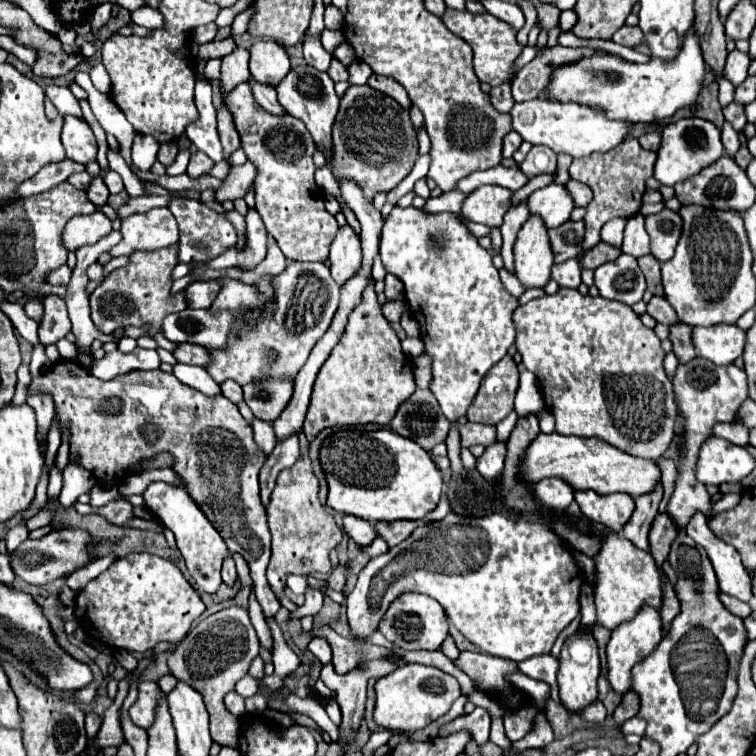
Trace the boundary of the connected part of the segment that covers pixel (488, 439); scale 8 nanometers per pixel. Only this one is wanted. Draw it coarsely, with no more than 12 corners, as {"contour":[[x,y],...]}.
{"contour":[[466,422],[460,426],[460,444],[490,446],[496,442],[494,426]]}

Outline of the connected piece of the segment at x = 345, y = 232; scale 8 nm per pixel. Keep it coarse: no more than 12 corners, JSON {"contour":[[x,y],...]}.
{"contour":[[350,226],[332,246],[332,278],[348,282],[362,264],[360,238]]}

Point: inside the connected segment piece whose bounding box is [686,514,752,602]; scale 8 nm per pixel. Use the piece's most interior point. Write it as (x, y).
(732, 578)

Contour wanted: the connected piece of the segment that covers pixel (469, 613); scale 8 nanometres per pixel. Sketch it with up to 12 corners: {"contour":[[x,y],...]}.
{"contour":[[448,514],[368,562],[354,640],[428,594],[490,656],[548,654],[582,570],[550,528]]}

